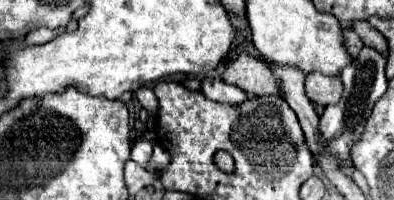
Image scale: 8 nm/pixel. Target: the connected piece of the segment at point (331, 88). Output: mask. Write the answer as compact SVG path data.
M311 72L305 78L305 92L309 100L319 106L337 104L343 94L343 82L339 76L325 76L321 72Z

